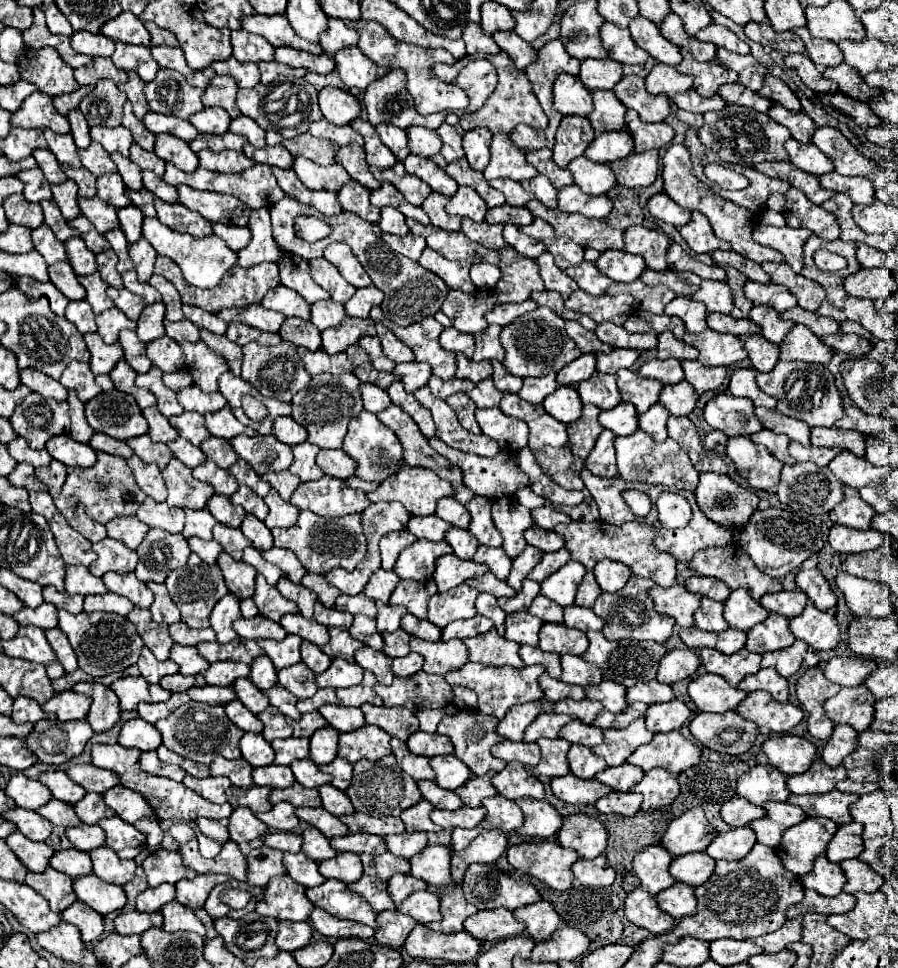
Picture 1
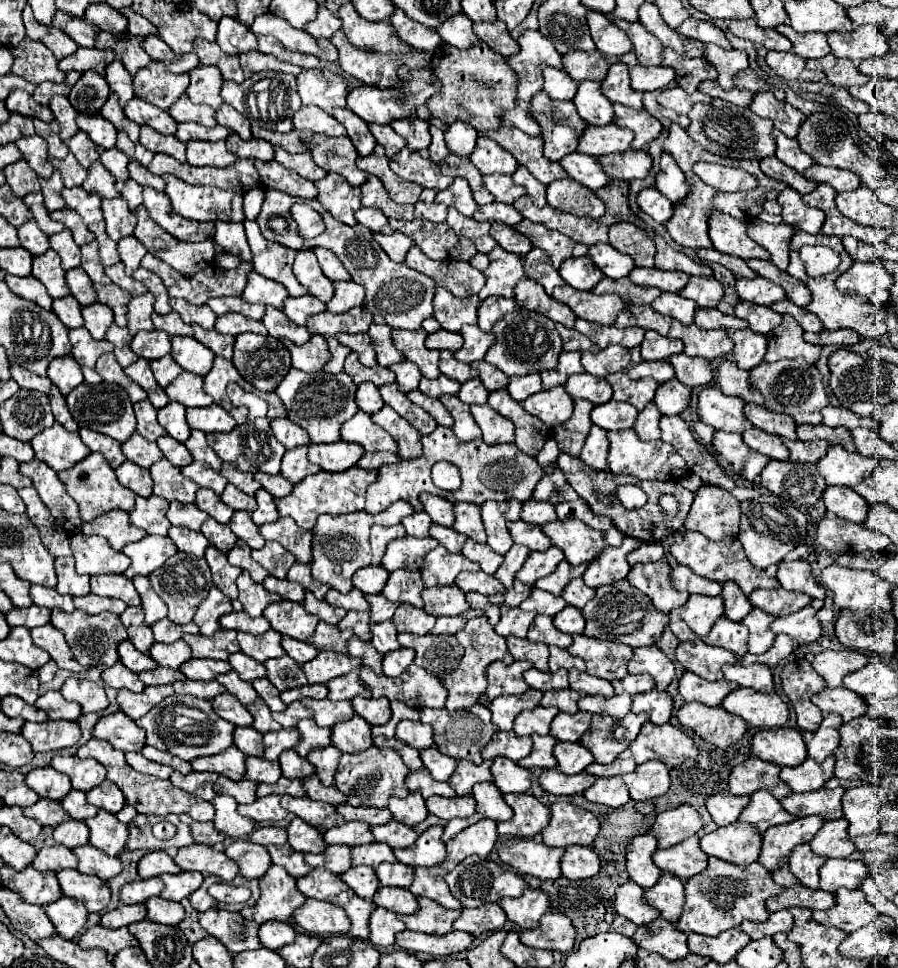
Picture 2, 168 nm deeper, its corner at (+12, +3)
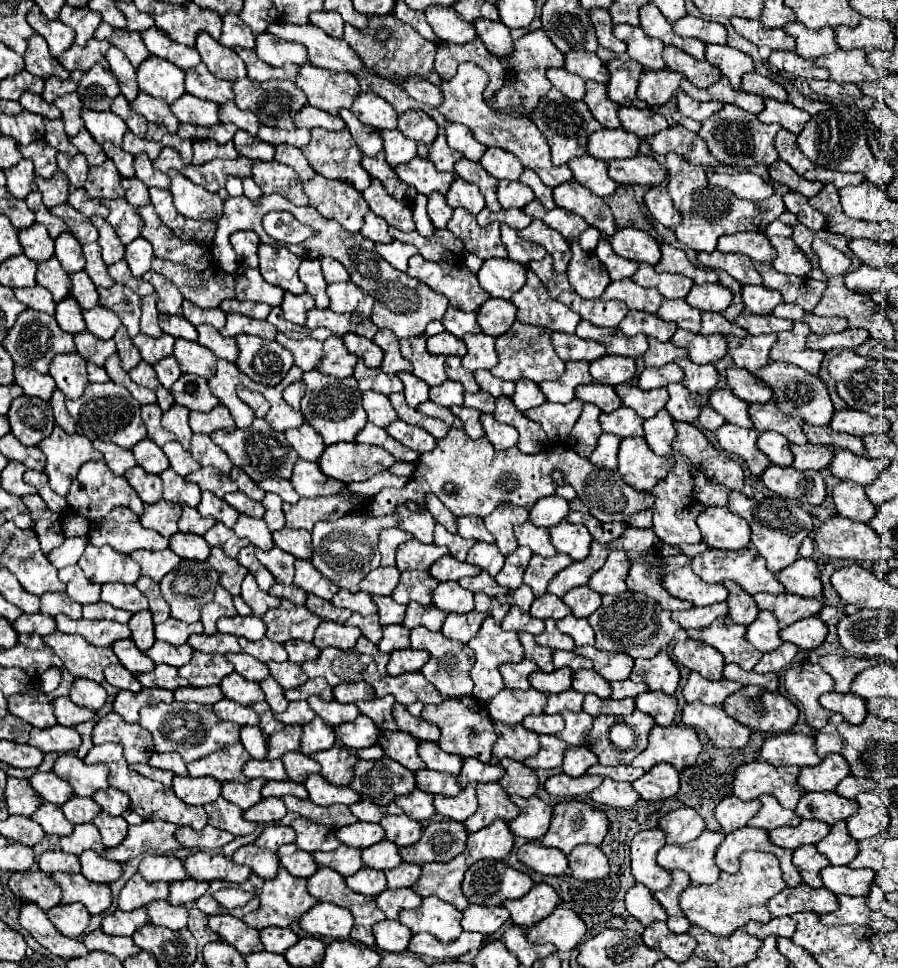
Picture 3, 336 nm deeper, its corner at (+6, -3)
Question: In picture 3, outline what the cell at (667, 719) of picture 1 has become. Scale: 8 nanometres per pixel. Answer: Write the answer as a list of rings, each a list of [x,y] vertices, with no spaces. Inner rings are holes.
[[[645,691],[635,697],[637,709],[643,713],[649,713],[659,727],[669,727],[675,719],[677,711],[677,699],[673,695],[661,693],[661,691]]]

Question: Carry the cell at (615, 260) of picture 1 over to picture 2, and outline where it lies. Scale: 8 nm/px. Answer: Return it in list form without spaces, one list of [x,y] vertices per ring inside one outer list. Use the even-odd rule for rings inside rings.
[[[597,243],[593,247],[589,247],[589,257],[593,259],[593,263],[605,273],[605,277],[609,279],[619,279],[631,273],[631,269],[635,267],[633,259],[621,251],[617,251],[615,247],[611,247],[609,243]]]

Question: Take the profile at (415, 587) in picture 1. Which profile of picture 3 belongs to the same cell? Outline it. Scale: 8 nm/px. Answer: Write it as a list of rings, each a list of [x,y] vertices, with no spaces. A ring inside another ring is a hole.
[[[403,571],[401,581],[391,597],[403,605],[407,605],[409,601],[431,605],[431,595],[437,585],[439,581],[431,577],[427,571]]]

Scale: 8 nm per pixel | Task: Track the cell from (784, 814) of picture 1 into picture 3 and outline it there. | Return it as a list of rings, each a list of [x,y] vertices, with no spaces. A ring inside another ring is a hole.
[[[761,795],[759,801],[763,803],[763,807],[761,807],[761,811],[747,823],[747,825],[751,825],[751,827],[759,827],[759,829],[773,831],[775,827],[783,827],[783,825],[795,827],[795,825],[801,821],[791,809],[783,809],[781,803],[779,803],[775,797]]]

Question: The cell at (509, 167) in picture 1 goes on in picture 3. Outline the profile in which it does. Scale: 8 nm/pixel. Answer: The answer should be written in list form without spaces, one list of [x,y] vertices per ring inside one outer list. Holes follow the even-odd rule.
[[[489,147],[487,153],[481,157],[479,163],[483,165],[483,169],[485,169],[487,173],[491,173],[491,175],[497,177],[497,179],[517,181],[519,175],[523,173],[521,161],[519,161],[515,155],[503,151],[503,149],[499,149],[499,147]]]

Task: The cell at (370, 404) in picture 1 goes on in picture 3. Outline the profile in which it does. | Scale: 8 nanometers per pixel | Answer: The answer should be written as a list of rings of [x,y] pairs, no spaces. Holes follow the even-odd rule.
[[[365,391],[363,393],[363,407],[367,411],[367,417],[371,423],[375,423],[377,427],[387,427],[393,421],[397,421],[397,413],[389,403],[389,397],[375,393],[375,391]]]

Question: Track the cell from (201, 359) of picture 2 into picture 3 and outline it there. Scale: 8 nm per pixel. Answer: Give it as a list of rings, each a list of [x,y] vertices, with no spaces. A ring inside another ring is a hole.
[[[177,339],[175,341],[175,357],[177,357],[183,373],[195,373],[205,379],[209,379],[215,373],[217,357],[213,357],[213,353],[209,353],[209,349],[205,349],[197,341]]]

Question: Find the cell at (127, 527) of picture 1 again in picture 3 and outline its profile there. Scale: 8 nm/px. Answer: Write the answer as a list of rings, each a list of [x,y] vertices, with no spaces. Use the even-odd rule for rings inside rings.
[[[125,507],[113,509],[105,519],[93,521],[89,531],[91,545],[111,545],[119,553],[131,553],[135,549],[161,551],[167,549],[167,539],[157,531],[147,529],[139,523],[139,517]]]

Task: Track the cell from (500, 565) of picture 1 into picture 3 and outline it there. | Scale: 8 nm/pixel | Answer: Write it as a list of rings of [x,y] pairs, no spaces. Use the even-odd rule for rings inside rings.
[[[477,541],[471,547],[471,551],[467,553],[467,563],[485,569],[491,577],[495,577],[503,569],[503,561],[505,561],[505,557],[499,553],[499,549],[495,545],[481,543],[481,541]]]

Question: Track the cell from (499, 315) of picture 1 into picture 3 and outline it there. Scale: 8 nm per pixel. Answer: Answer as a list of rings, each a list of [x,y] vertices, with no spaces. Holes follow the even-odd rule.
[[[491,297],[477,311],[477,321],[485,335],[499,337],[499,335],[507,333],[509,325],[513,325],[515,313],[517,313],[517,309],[511,305],[511,301],[501,301],[501,299]]]

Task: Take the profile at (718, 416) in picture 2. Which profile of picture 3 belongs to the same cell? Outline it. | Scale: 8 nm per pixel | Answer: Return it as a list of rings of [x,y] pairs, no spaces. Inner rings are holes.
[[[715,389],[709,395],[709,405],[725,417],[727,423],[739,425],[739,427],[751,427],[751,419],[747,413],[747,403],[741,401],[737,395],[731,393],[731,389]]]

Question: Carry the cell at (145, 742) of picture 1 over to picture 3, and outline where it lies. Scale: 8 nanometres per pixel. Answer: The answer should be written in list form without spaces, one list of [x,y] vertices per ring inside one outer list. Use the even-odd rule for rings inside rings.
[[[115,711],[101,717],[93,729],[93,745],[101,745],[107,741],[121,745],[129,763],[147,763],[155,753],[151,733],[147,729],[141,729],[141,725],[137,723],[125,723]]]

